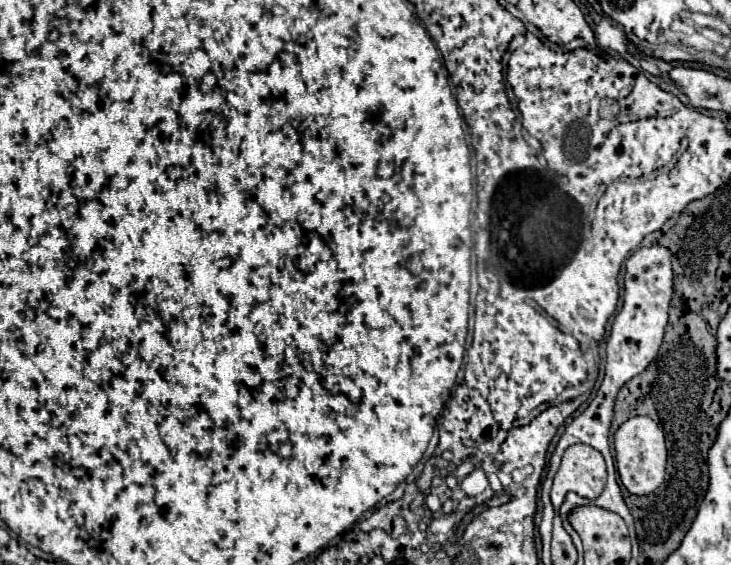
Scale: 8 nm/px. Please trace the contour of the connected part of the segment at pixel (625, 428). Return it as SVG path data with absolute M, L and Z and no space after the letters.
M633 416L621 424L621 428L614 433L614 453L616 468L623 486L637 496L651 494L665 476L667 464L667 446L663 430L649 418L649 416Z

